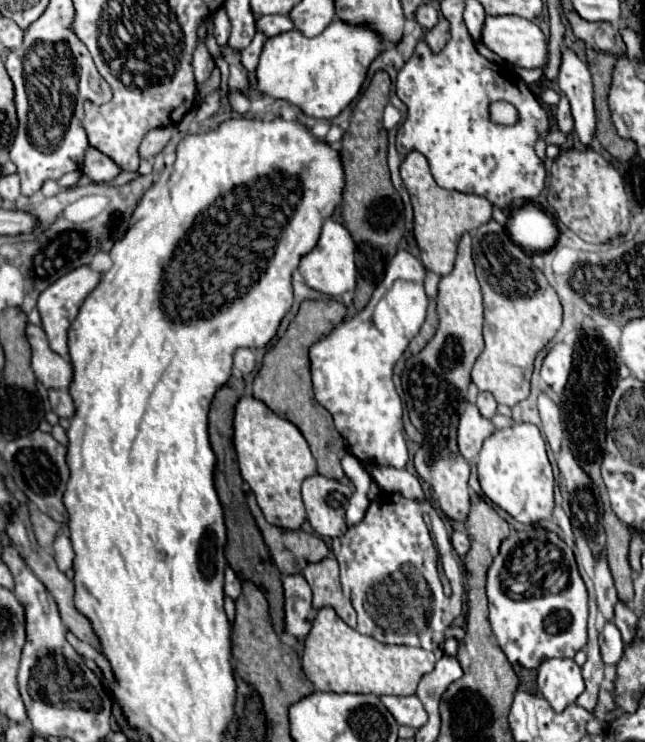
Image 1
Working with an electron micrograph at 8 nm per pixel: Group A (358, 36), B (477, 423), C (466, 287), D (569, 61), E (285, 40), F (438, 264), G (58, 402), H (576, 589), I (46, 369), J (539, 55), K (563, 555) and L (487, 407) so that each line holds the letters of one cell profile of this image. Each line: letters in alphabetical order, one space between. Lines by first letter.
A E
B
C
D
F
G
H K
I
J
L

